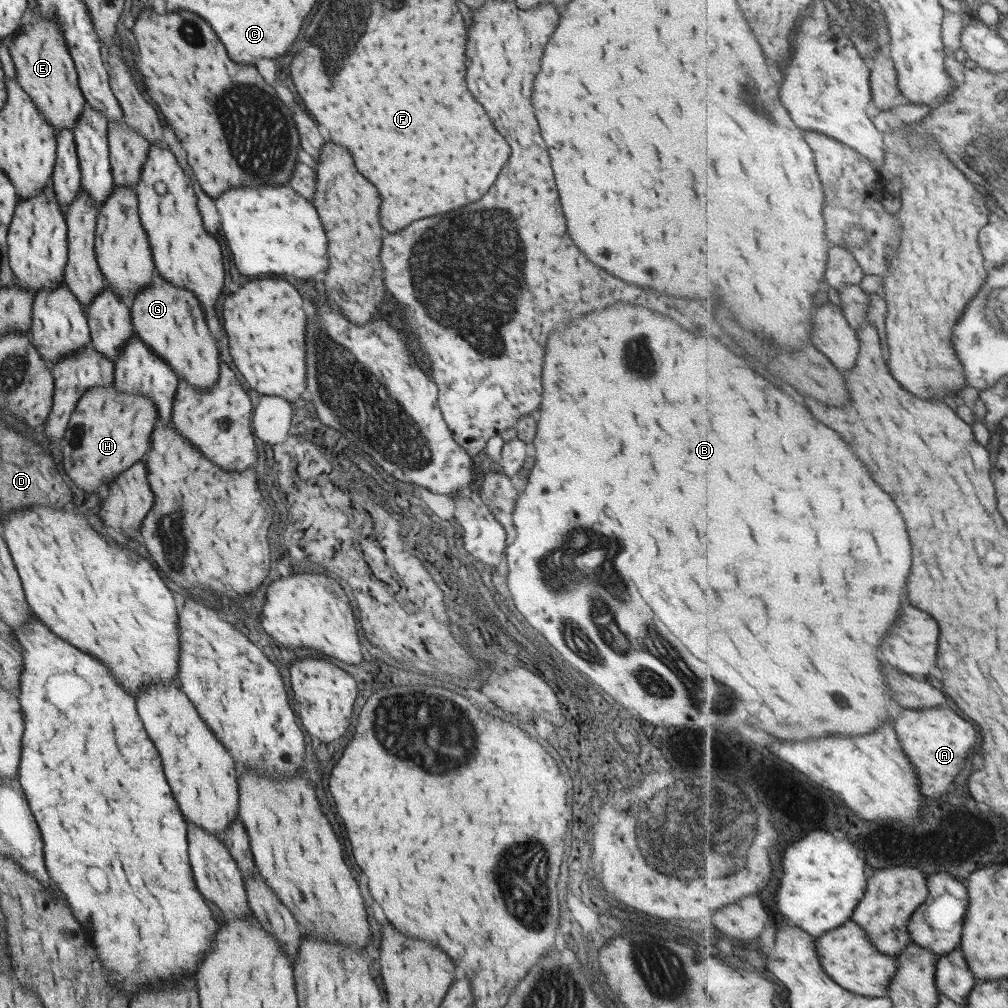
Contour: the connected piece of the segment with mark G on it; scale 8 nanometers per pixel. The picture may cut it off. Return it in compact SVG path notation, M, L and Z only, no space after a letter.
M162 278L136 294L130 311L133 332L169 363L179 379L187 380L196 388L212 388L218 382L218 348L193 292L180 289Z

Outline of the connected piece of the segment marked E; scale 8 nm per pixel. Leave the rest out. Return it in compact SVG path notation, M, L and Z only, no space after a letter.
M28 10L25 18L29 19L28 24L22 22L22 27L6 39L6 46L16 67L15 78L18 79L20 88L30 95L36 108L53 126L56 134L63 128L72 129L83 113L86 102L79 88L78 72L68 53L64 33L52 19L44 19L42 15L33 18L32 10Z

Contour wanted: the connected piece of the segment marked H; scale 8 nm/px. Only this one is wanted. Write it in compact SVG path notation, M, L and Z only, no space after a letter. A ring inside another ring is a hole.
M114 382L111 386L93 386L89 388L77 402L71 414L67 429L62 440L62 466L72 479L72 482L84 494L93 493L99 499L99 494L104 495L105 486L140 460L146 450L151 446L152 431L158 425L159 416L154 401L143 394L126 394L115 389Z

